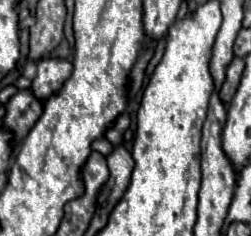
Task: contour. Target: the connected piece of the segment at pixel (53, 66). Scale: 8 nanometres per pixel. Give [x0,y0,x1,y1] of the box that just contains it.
[31,58,71,100]

